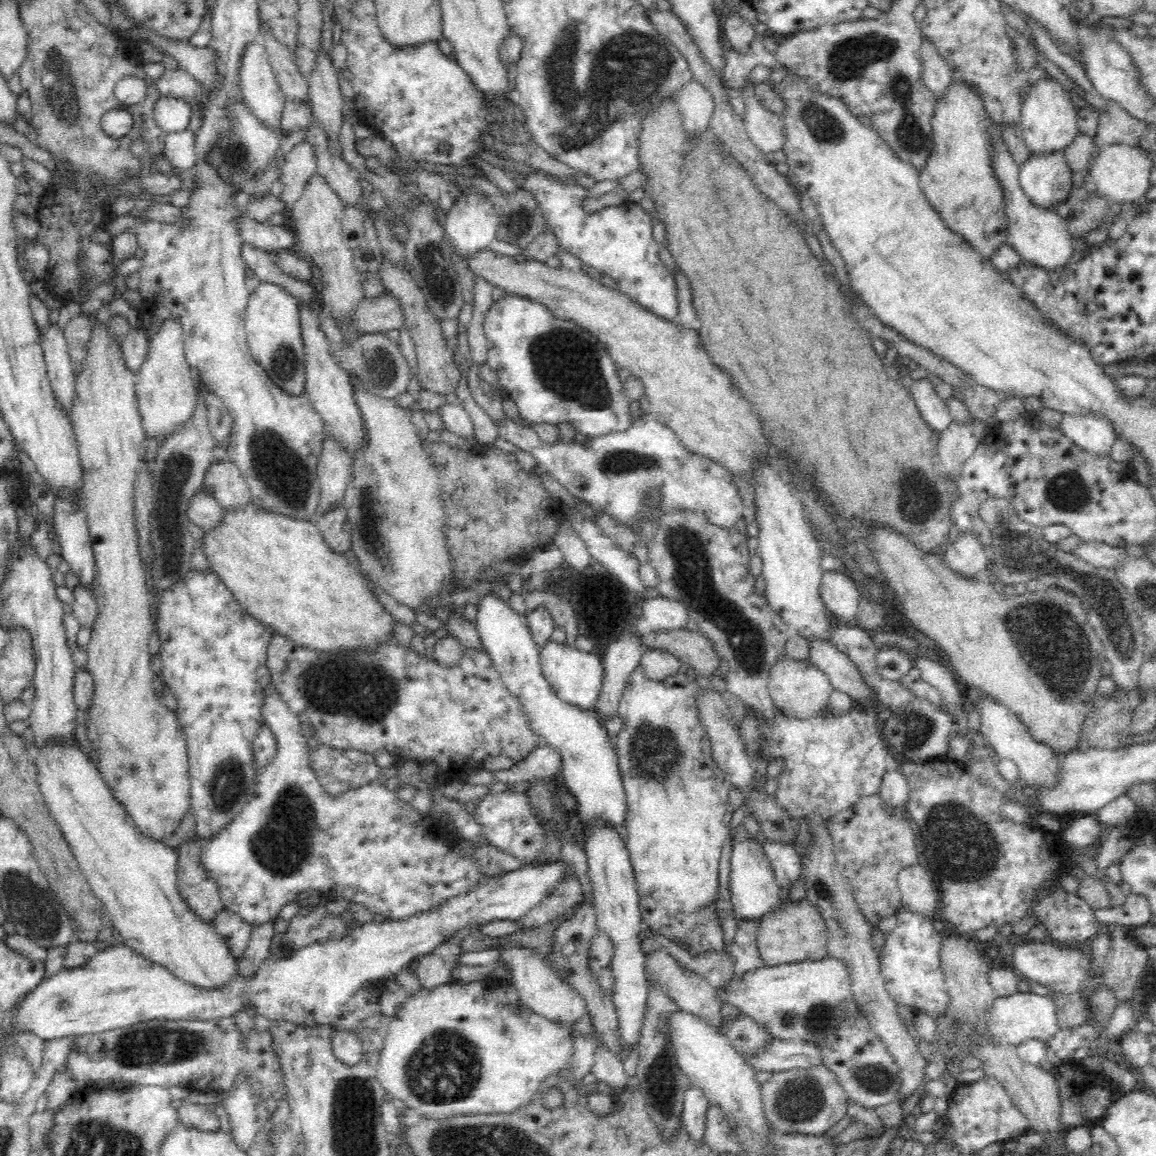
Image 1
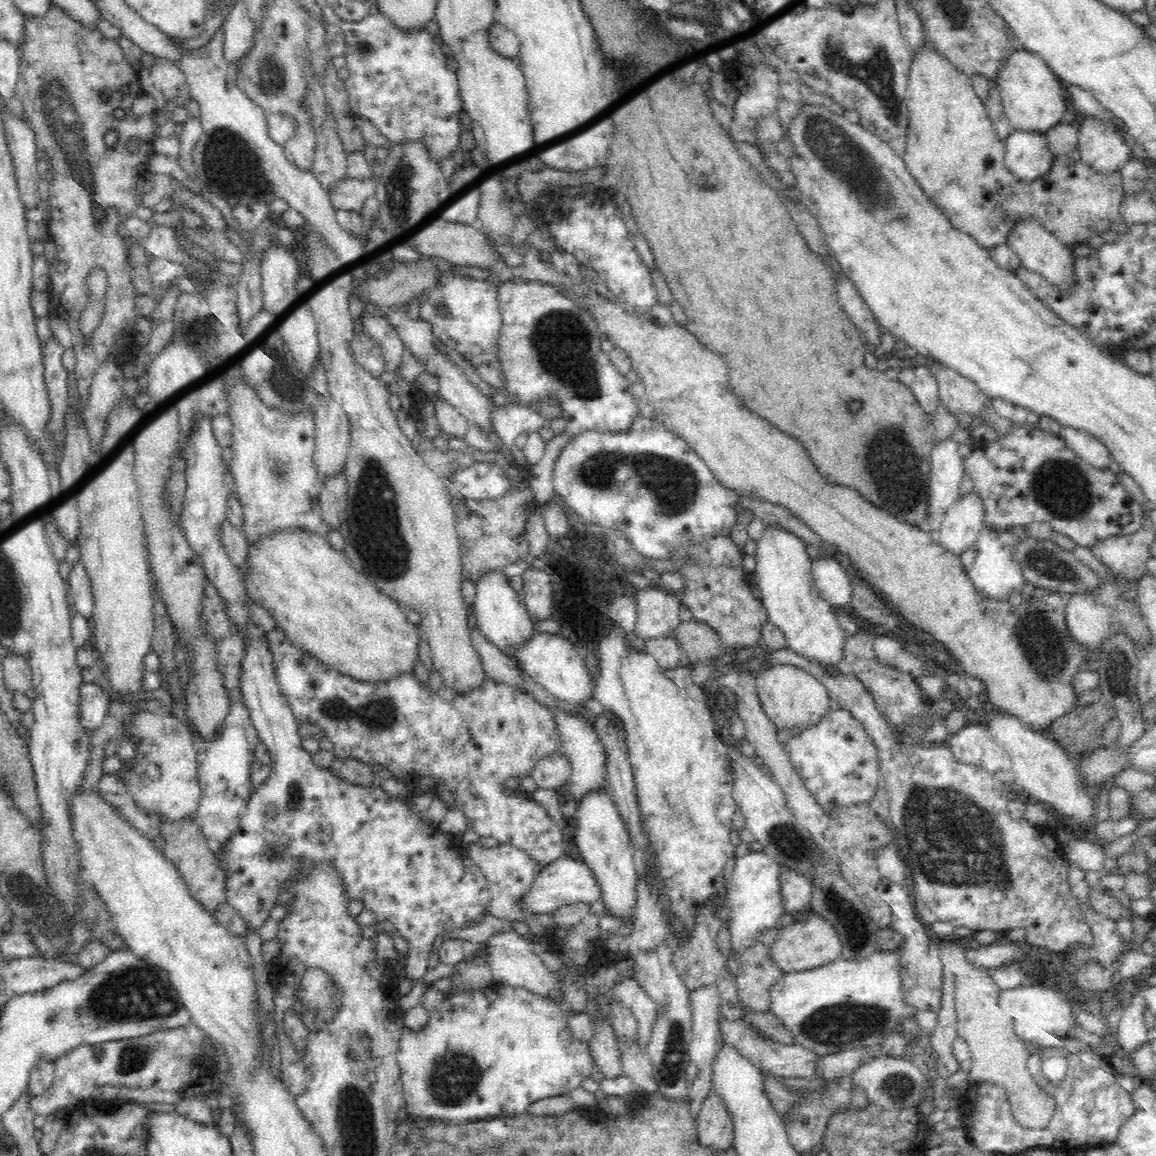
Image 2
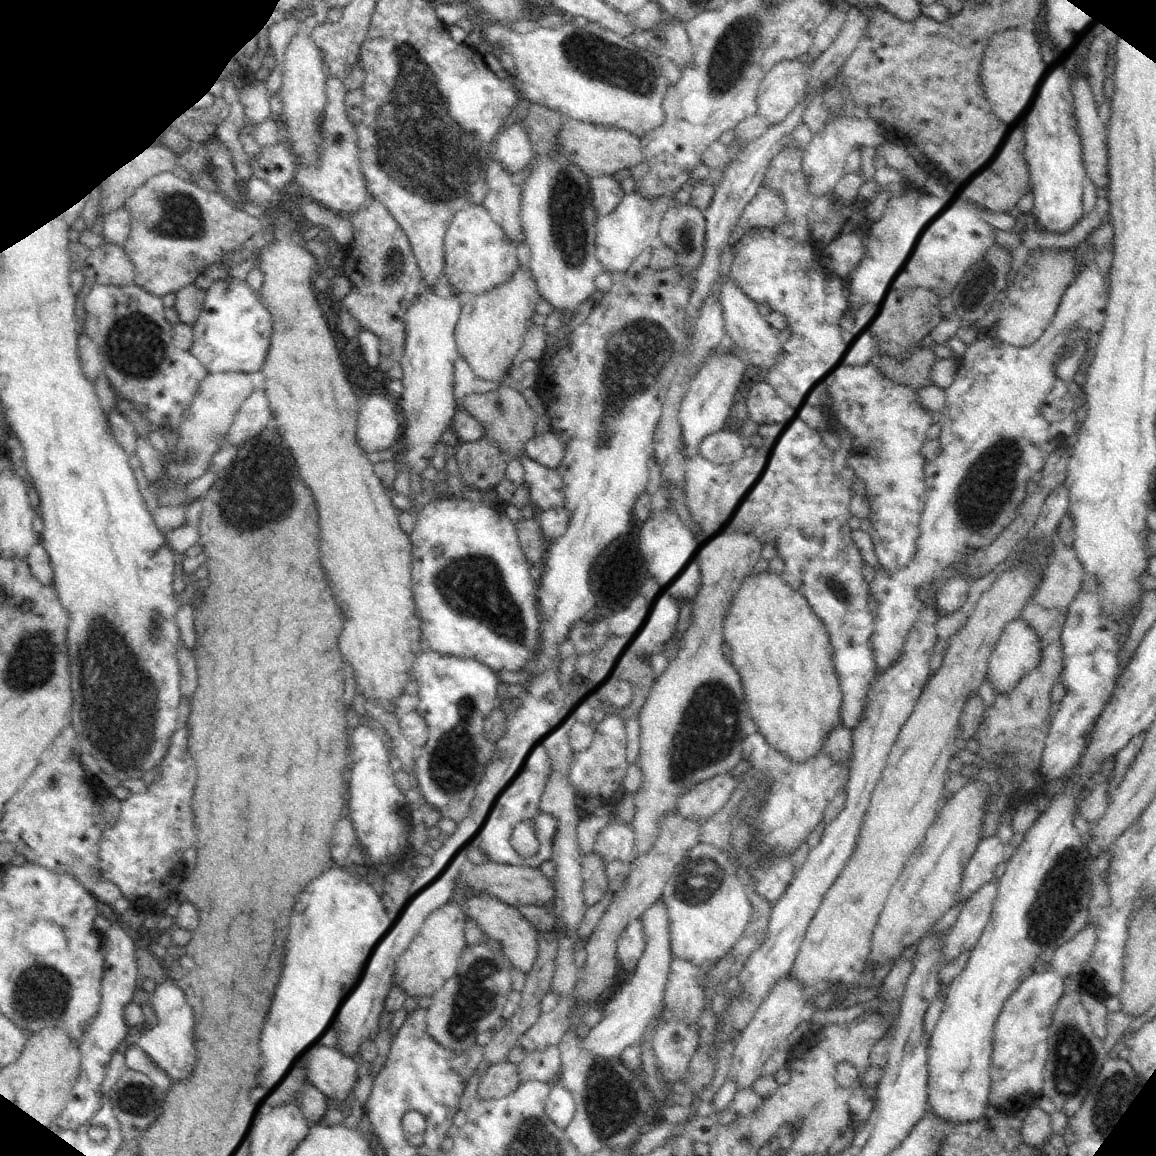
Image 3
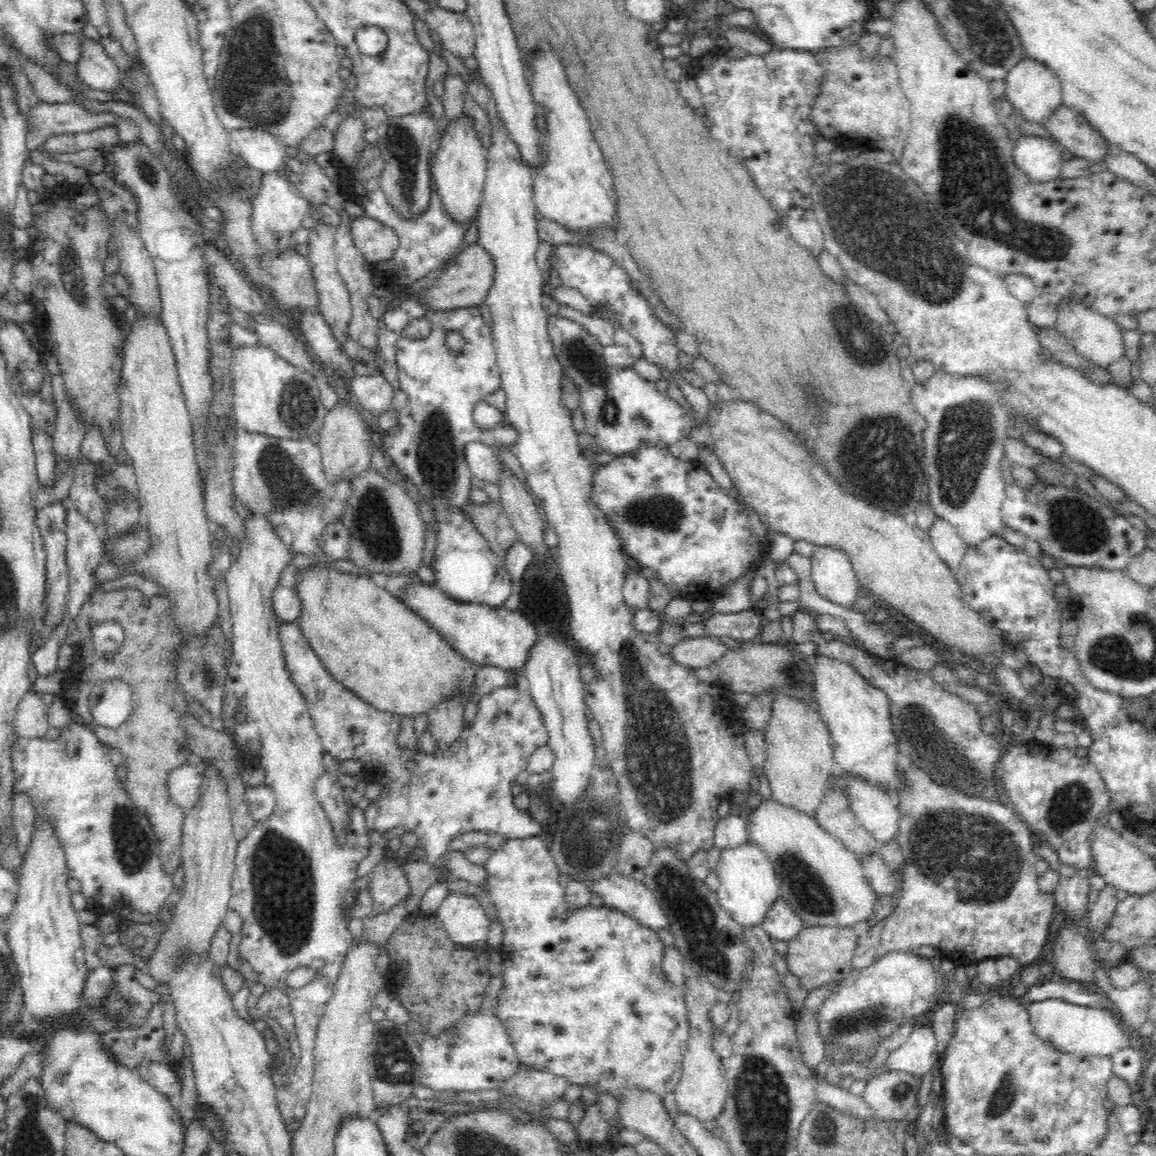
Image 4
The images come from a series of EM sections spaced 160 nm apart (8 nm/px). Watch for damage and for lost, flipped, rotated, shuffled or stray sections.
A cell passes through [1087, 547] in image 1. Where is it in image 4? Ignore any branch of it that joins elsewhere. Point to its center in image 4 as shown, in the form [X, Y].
[1149, 568]

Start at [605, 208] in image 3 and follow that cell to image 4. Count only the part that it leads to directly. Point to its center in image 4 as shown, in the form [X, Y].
[783, 923]

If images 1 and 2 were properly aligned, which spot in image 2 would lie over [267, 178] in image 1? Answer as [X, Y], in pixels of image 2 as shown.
[265, 179]

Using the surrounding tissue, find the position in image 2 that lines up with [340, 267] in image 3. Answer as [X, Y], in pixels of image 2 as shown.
[947, 683]

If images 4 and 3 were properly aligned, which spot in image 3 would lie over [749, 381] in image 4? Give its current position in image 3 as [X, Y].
[327, 645]

